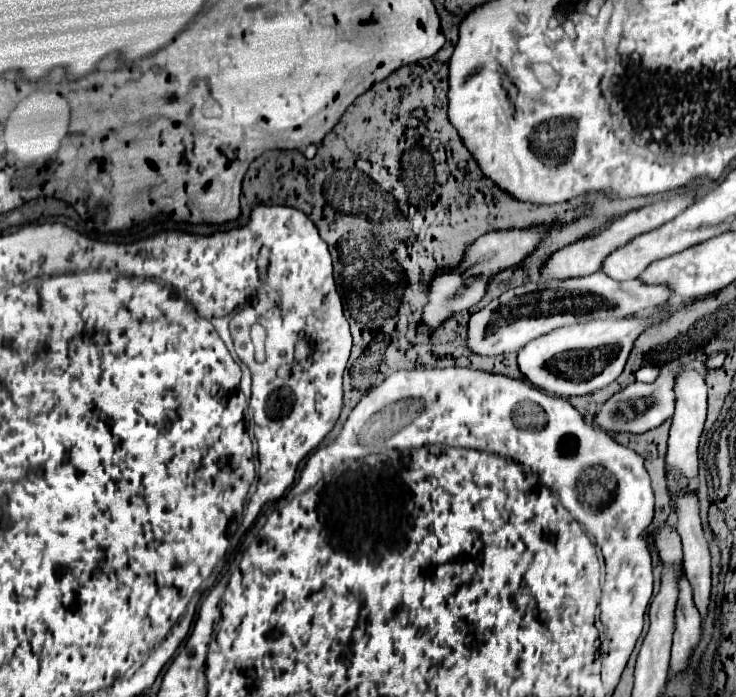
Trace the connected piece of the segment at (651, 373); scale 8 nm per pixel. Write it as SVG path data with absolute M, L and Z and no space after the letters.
M641 366L641 368L635 372L635 378L637 378L639 382L653 382L657 376L659 376L659 368L655 368L655 366Z

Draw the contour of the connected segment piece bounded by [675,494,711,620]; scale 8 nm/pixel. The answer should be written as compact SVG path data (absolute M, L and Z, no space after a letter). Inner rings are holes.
M687 494L677 498L677 532L681 536L683 542L683 566L685 566L685 576L693 588L693 598L695 598L695 606L699 610L699 614L703 616L703 620L707 620L709 616L709 596L711 596L711 554L709 554L709 542L703 536L703 528L701 528L701 518L699 518L699 502L695 494Z

